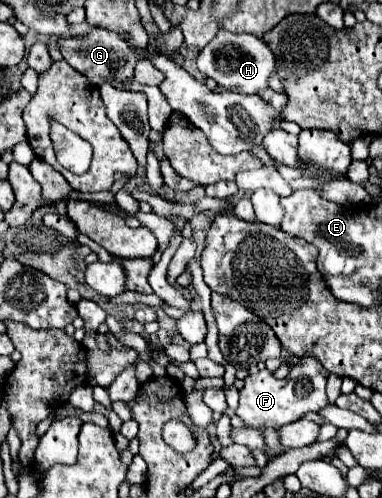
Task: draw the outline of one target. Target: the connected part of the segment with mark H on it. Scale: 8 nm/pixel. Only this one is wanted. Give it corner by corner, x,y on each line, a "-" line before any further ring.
221,29
215,39
199,53
197,67
203,75
217,81
219,87
235,93
259,93
269,87
269,77
275,73
275,57
263,39
253,35
237,35

